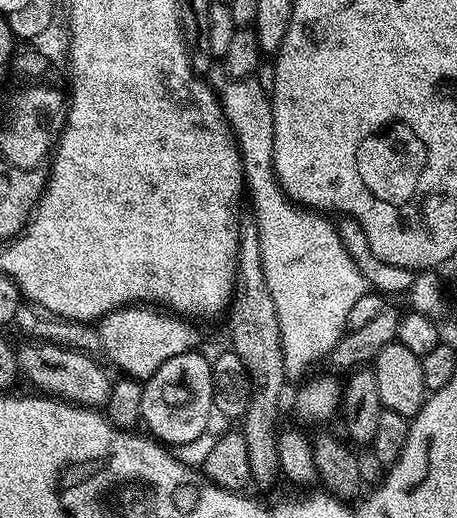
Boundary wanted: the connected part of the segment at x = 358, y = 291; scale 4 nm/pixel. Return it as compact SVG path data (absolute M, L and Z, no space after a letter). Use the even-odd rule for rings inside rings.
M243 77L230 80L224 90L221 89L221 104L224 116L236 135L236 143L243 158L245 189L252 196L254 210L254 229L258 234L261 246L262 271L265 274L266 285L270 295L274 298L277 310L278 326L281 330L281 346L284 355L285 370L289 377L303 377L308 367L315 360L331 357L334 346L348 328L348 315L354 302L362 298L366 291L366 283L362 274L356 269L346 247L342 246L337 225L328 220L329 217L309 210L303 206L293 204L282 191L277 182L276 171L272 166L274 118L271 97L267 87L258 82L255 77Z

